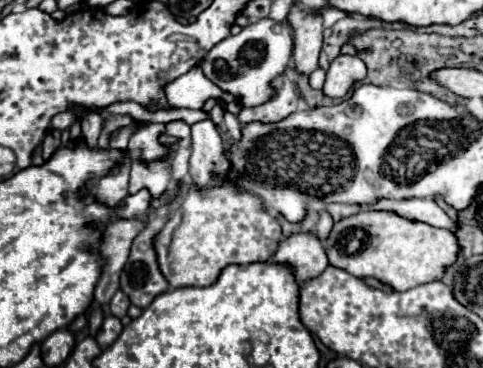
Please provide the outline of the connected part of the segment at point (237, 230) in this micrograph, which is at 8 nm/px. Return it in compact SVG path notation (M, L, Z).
M202 120L192 124L192 186L154 242L160 270L174 288L212 286L228 264L266 262L278 250L282 240L280 224L264 210L258 196L240 192L234 184L222 180L226 172L224 140L214 122Z

